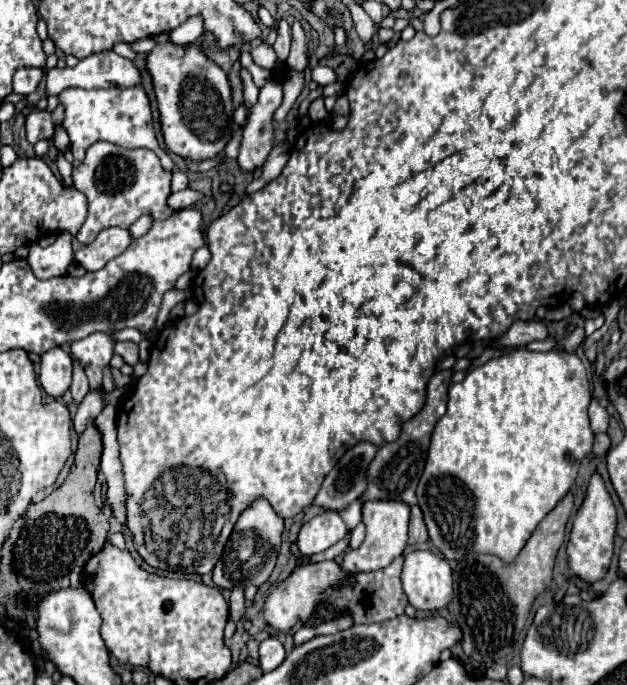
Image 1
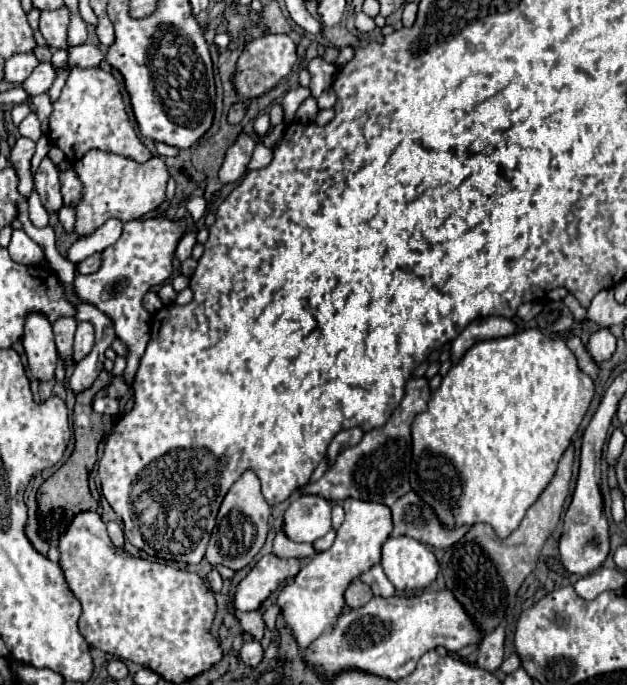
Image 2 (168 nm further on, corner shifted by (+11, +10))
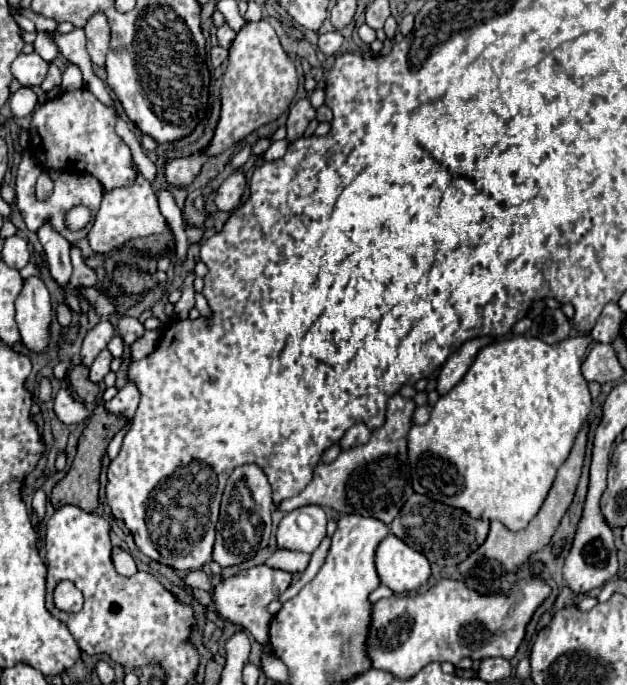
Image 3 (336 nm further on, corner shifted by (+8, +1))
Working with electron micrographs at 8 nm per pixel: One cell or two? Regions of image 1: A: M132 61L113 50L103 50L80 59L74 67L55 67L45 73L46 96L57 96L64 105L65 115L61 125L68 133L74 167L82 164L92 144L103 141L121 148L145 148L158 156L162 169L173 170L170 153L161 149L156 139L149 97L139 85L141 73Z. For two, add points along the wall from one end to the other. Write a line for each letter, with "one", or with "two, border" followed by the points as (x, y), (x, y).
A: two, border (139, 85), (130, 87), (117, 87), (114, 85), (90, 89), (68, 87), (57, 97)

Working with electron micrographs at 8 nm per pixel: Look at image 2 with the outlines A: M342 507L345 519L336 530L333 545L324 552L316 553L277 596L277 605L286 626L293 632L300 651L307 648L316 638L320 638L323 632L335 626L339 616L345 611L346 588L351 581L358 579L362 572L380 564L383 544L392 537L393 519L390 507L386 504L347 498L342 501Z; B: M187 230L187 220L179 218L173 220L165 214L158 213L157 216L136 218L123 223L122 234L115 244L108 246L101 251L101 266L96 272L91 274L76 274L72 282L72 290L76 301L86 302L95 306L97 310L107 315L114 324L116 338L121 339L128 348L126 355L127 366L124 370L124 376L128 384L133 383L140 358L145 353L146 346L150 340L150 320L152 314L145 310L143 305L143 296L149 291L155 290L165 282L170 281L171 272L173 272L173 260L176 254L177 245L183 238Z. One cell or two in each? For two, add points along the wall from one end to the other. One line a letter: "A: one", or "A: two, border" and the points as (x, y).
A: one
B: one

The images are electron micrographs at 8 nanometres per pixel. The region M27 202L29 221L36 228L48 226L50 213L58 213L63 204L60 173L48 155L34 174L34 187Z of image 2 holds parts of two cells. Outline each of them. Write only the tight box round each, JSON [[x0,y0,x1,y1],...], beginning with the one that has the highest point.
[[34,155,63,213],[27,187,50,228]]

